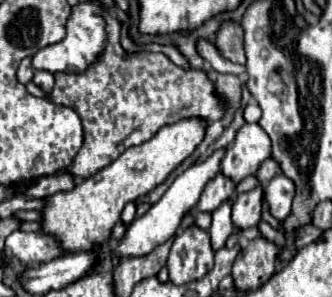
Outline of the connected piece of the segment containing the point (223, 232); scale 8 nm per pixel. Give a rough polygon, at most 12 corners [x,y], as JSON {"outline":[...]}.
{"outline":[[224,202],[212,214],[208,230],[212,248],[224,246],[226,238],[234,232],[230,210]]}

